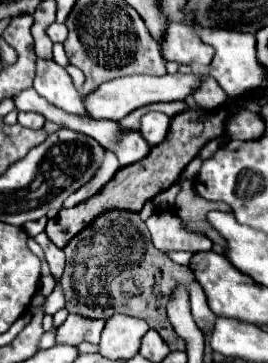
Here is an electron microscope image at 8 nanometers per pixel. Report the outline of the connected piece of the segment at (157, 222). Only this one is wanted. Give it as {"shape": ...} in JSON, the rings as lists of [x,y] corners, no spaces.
{"shape":[[[157,210],[147,220],[153,244],[161,252],[169,250],[187,250],[187,252],[199,252],[199,250],[211,250],[213,242],[201,233],[187,232],[181,226],[181,220],[173,212]]]}

